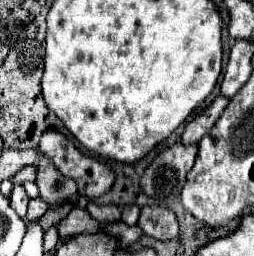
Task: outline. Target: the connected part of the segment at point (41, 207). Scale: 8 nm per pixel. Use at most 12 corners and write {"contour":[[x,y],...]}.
{"contour":[[39,198],[29,202],[27,222],[35,222],[45,214],[47,204]]}

